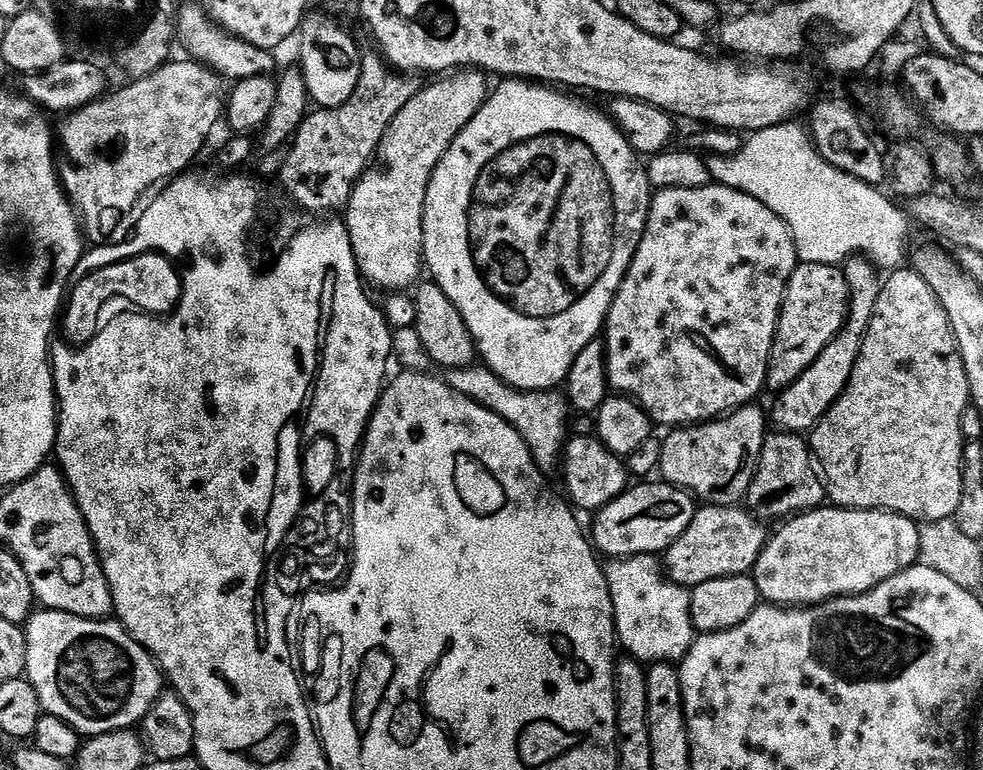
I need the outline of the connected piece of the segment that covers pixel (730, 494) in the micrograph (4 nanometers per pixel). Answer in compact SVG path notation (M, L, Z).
M755 403L737 408L735 412L710 420L707 424L685 426L663 437L659 475L676 488L691 492L697 501L731 508L747 497L760 469L760 455L764 441L770 435L770 420Z

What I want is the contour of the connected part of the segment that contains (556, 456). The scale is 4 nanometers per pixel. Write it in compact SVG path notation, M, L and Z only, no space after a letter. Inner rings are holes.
M487 366L453 368L447 373L446 379L451 388L466 394L466 398L478 402L486 410L498 414L510 426L514 426L514 430L522 434L541 472L551 474L555 468L557 471L562 460L564 445L570 436L570 431L568 432L570 405L561 393L559 396L559 391L522 392L519 388L507 384Z

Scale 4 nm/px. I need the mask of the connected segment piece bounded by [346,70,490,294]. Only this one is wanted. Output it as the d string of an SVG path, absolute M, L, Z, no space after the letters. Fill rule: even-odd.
M456 70L441 75L433 79L436 80L433 84L425 83L420 92L414 94L414 98L410 98L410 102L406 102L406 106L399 108L392 116L392 124L380 143L378 162L373 163L356 183L346 209L346 223L356 265L360 268L361 277L369 285L377 284L380 288L389 288L389 293L396 294L408 290L408 287L411 289L421 279L420 268L422 272L424 264L424 207L428 187L438 162L442 162L454 138L458 138L470 118L474 118L474 114L478 114L478 110L482 110L488 100L490 84L488 88L487 79L489 77L480 70Z

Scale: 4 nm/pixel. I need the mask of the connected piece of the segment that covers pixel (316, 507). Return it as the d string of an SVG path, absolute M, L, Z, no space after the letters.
M303 402L299 408L292 412L293 416L284 420L284 424L280 425L280 430L276 435L276 470L280 470L280 444L284 444L284 436L292 436L292 432L296 432L296 428L300 428L300 510L298 515L294 517L292 525L288 528L288 532L283 537L283 542L290 542L290 554L286 554L288 550L284 548L282 556L272 556L272 566L268 566L268 574L266 580L276 580L276 586L300 586L300 588L316 588L316 594L340 594L340 592L348 592L348 588L352 588L352 576L356 576L356 556L360 556L360 548L356 545L356 480L360 480L360 464L364 464L364 448L368 448L368 432L372 432L372 424L376 424L376 416L374 422L366 424L364 428L356 428L360 431L360 436L356 436L356 448L352 448L352 464L348 464L348 460L344 460L344 448L340 448L340 440L336 440L336 436L332 436L332 432L312 432L312 416L308 416L308 408L304 408Z

